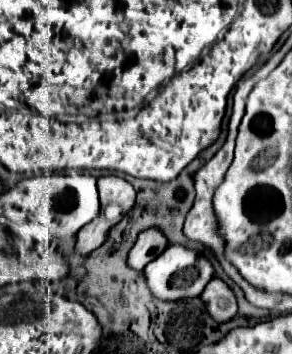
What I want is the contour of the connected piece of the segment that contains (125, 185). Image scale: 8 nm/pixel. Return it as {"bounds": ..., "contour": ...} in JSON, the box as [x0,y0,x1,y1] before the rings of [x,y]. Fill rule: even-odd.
{"bounds":[97,176,135,214],"contour":[[[101,176],[97,180],[97,188],[101,198],[101,210],[105,210],[111,202],[117,202],[123,208],[123,214],[127,214],[135,204],[133,186],[119,176]]]}

